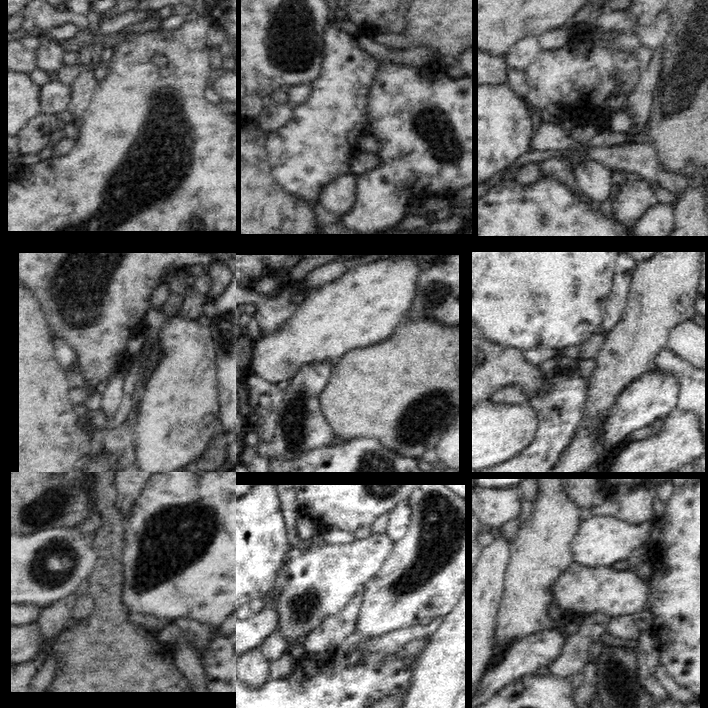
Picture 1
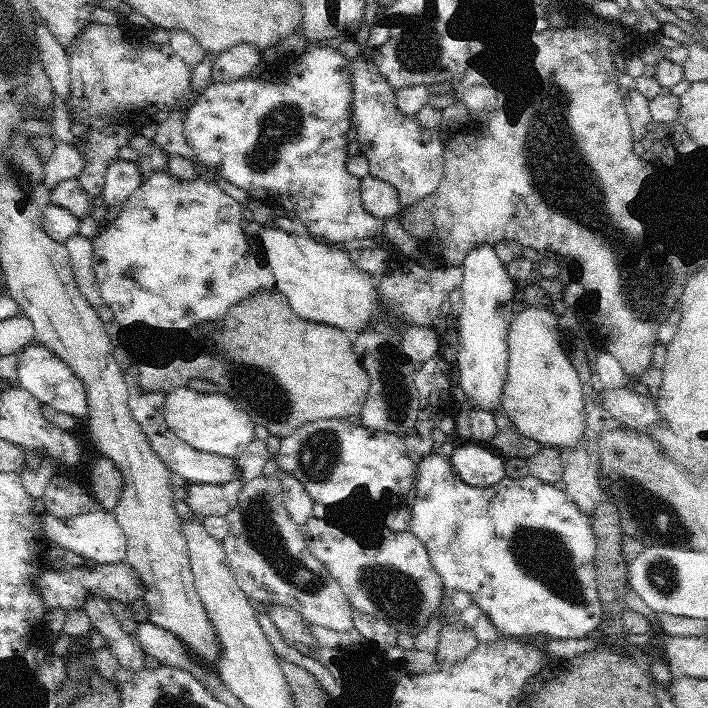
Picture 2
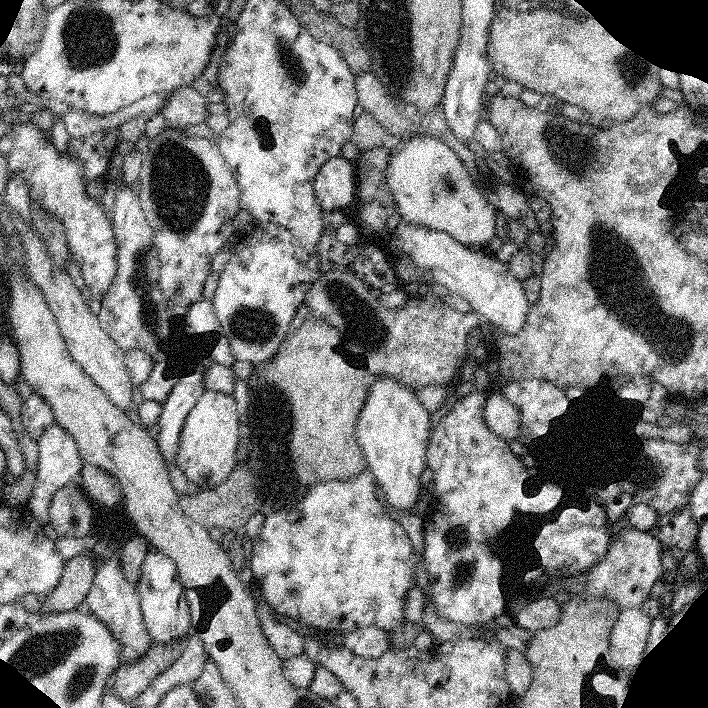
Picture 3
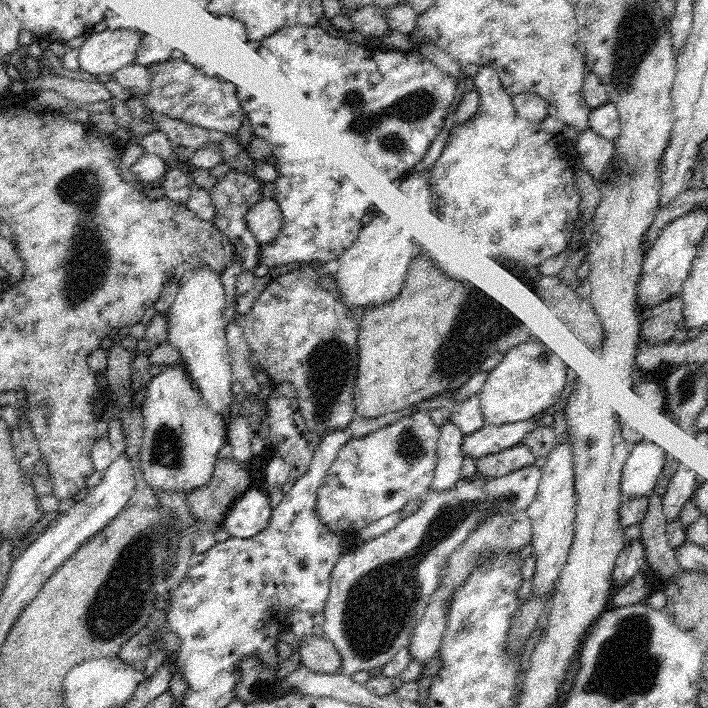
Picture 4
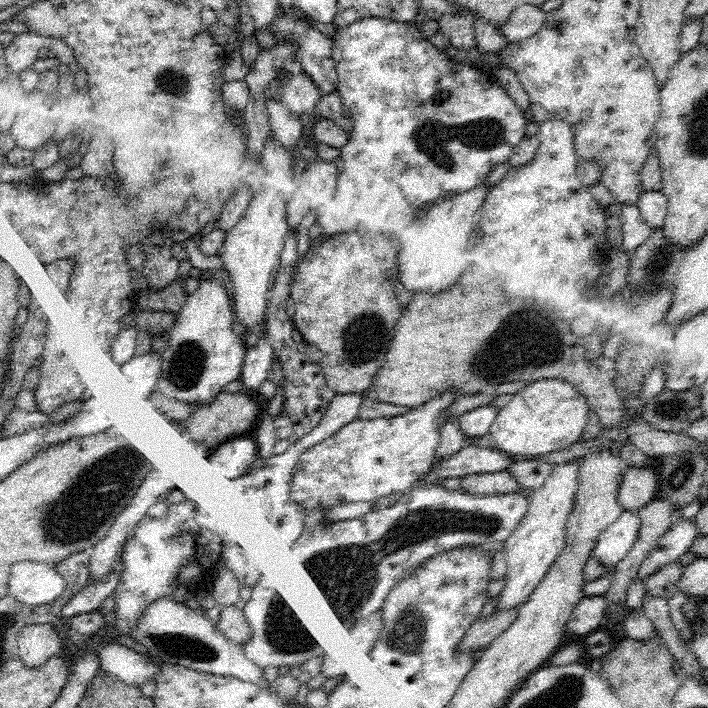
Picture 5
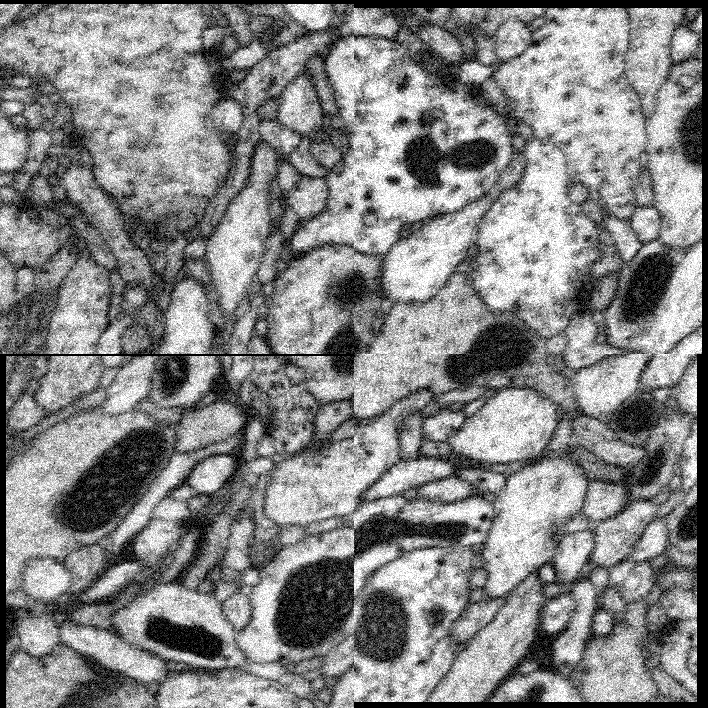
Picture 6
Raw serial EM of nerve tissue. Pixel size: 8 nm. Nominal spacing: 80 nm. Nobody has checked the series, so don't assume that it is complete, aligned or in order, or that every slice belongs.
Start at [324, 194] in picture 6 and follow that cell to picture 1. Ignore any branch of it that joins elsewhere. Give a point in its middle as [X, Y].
[339, 196]

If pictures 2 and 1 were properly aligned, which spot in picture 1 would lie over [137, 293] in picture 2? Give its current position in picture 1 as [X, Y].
[566, 308]

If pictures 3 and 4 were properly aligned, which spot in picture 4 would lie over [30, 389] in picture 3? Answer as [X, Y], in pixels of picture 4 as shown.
[624, 535]

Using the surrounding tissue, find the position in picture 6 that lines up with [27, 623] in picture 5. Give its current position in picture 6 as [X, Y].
[30, 619]

